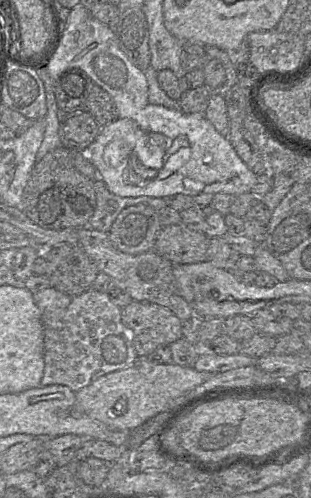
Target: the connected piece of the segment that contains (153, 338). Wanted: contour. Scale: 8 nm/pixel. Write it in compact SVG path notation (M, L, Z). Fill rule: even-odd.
M132 300L122 308L122 322L131 334L139 357L146 357L159 346L182 338L180 319L155 303Z

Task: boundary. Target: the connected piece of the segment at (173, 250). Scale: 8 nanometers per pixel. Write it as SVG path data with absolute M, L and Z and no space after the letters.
M184 224L163 226L154 250L175 264L191 264L207 260L209 237Z

